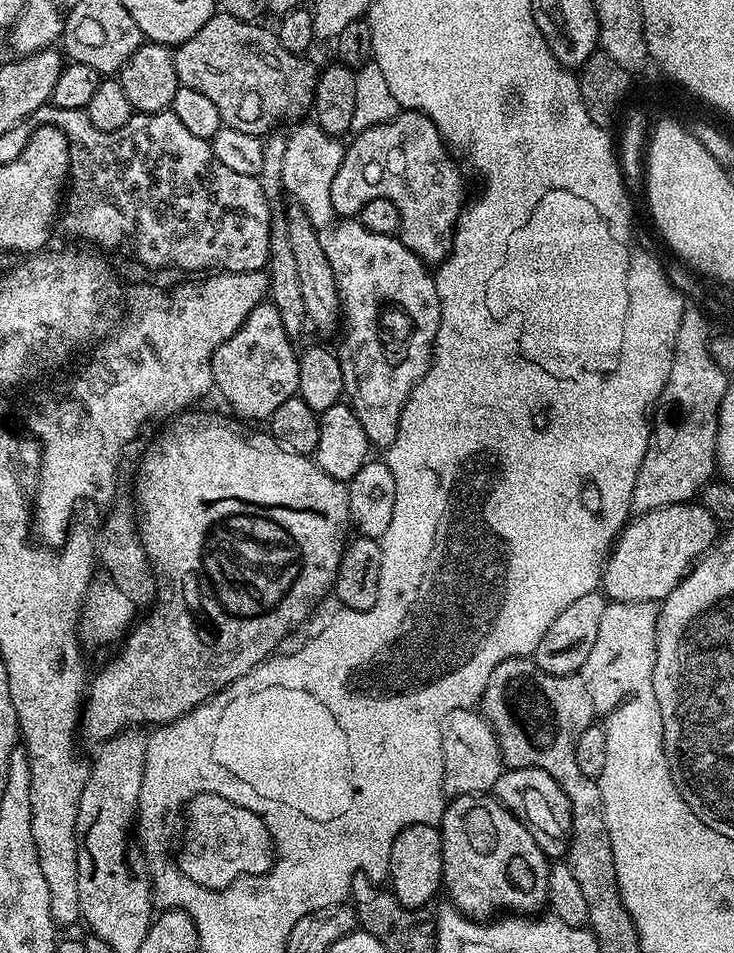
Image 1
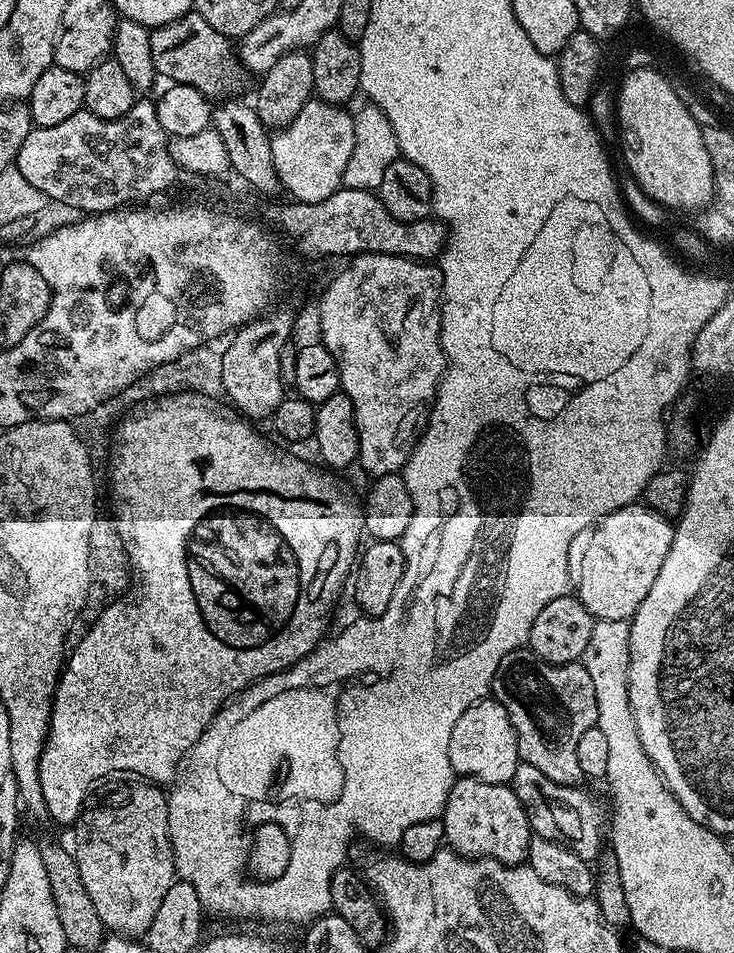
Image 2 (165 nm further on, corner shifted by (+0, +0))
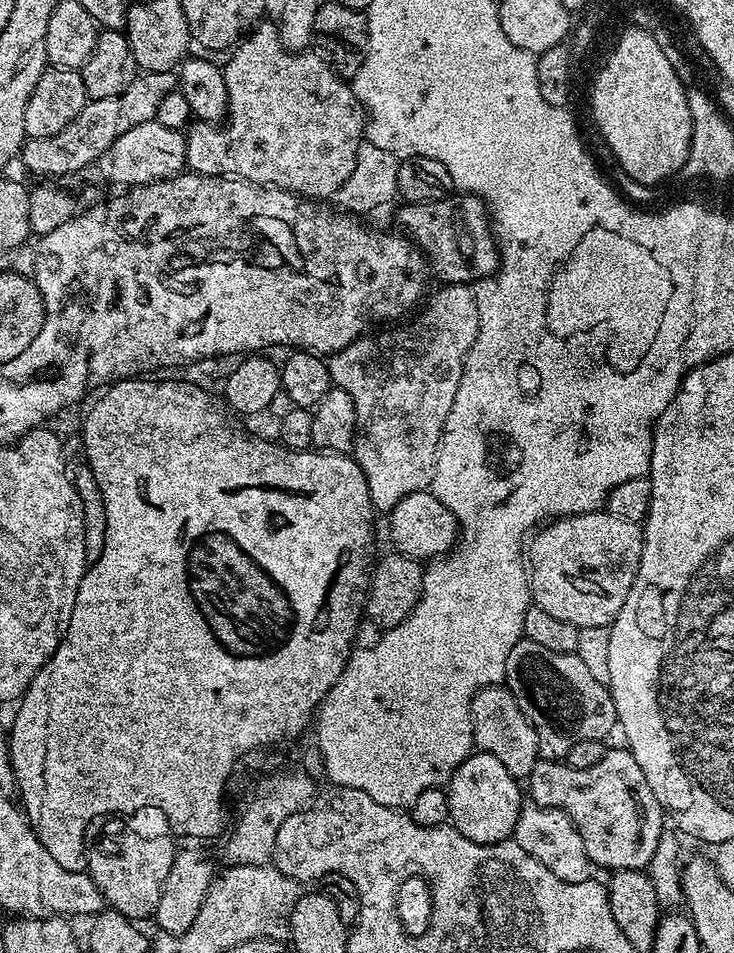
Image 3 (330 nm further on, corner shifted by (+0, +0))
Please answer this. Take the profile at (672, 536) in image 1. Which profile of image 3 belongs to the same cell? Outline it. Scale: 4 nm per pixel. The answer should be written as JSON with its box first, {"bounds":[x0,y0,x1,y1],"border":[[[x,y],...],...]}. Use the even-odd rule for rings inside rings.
{"bounds":[530,510,643,628],"border":[[[604,510],[564,516],[543,525],[530,540],[530,587],[535,607],[546,610],[546,614],[561,622],[570,622],[575,628],[608,628],[622,610],[626,594],[630,594],[643,545],[642,532],[637,525],[614,518]]]}

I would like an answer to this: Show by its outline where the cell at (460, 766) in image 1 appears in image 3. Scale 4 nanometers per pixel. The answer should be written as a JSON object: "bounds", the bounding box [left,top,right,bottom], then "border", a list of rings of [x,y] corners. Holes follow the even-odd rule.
{"bounds":[472,686,541,778],"border":[[[485,686],[472,699],[472,739],[479,751],[494,754],[494,758],[517,778],[528,777],[541,759],[538,734],[526,714],[522,714],[522,706],[514,702],[514,694],[510,694],[507,686]]]}

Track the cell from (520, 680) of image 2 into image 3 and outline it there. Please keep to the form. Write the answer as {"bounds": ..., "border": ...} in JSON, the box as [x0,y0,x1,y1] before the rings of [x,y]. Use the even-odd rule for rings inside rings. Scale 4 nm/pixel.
{"bounds":[503,638,618,761],"border":[[[521,638],[510,650],[510,658],[506,658],[506,674],[503,683],[514,694],[514,702],[522,706],[522,714],[534,726],[538,734],[538,750],[546,760],[563,761],[568,755],[570,746],[578,742],[586,742],[586,738],[604,740],[612,731],[617,731],[618,721],[614,698],[608,691],[608,685],[598,682],[594,674],[582,662],[582,658],[570,652],[546,650],[546,646],[538,646],[538,642],[530,642]]]}

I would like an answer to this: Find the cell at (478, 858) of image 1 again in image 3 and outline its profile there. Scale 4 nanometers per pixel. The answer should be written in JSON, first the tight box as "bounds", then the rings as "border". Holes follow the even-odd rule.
{"bounds":[446,750,522,844],"border":[[[479,750],[473,751],[472,755],[453,770],[452,779],[446,784],[448,815],[452,827],[458,830],[458,834],[462,834],[462,838],[479,844],[497,844],[509,839],[516,831],[516,823],[522,807],[522,799],[520,800],[522,788],[521,785],[519,788],[516,784],[519,784],[517,777],[512,776],[510,770],[506,770],[506,766],[502,766],[502,762],[498,762],[498,758],[494,758],[494,754]]]}

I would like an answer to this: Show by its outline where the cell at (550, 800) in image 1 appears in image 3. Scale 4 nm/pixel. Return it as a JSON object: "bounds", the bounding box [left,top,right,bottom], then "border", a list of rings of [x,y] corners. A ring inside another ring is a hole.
{"bounds":[526,747,666,870],"border":[[[609,747],[604,757],[586,770],[572,768],[566,762],[539,759],[526,777],[526,792],[531,803],[543,808],[558,808],[576,823],[578,834],[586,846],[586,854],[593,865],[607,870],[649,867],[658,850],[658,842],[665,835],[666,813],[661,808],[642,766],[634,762],[627,747]]]}

